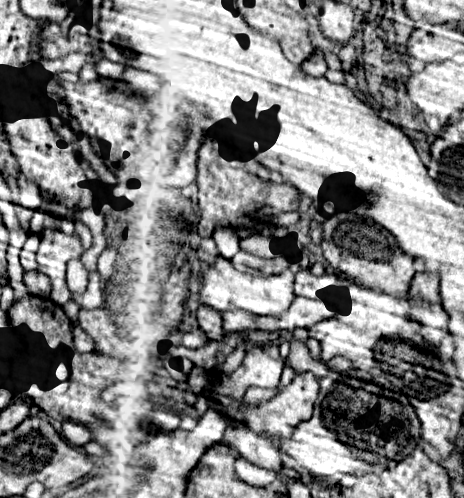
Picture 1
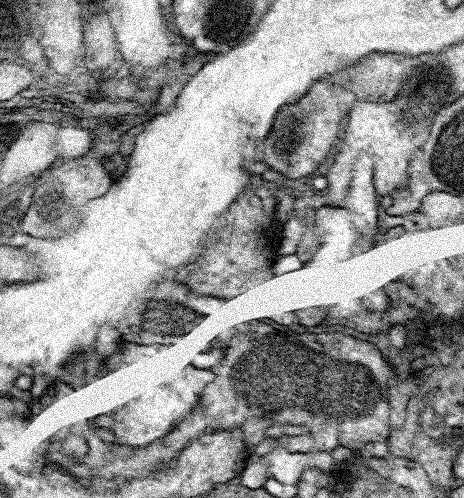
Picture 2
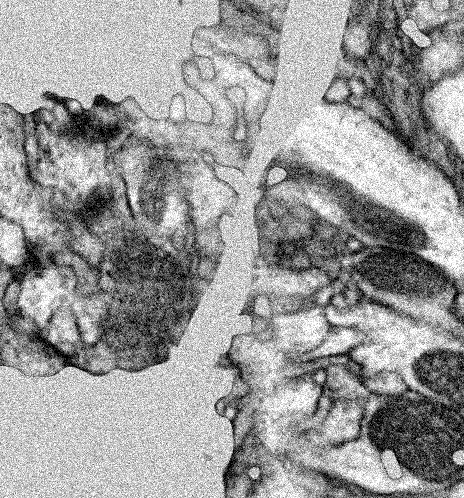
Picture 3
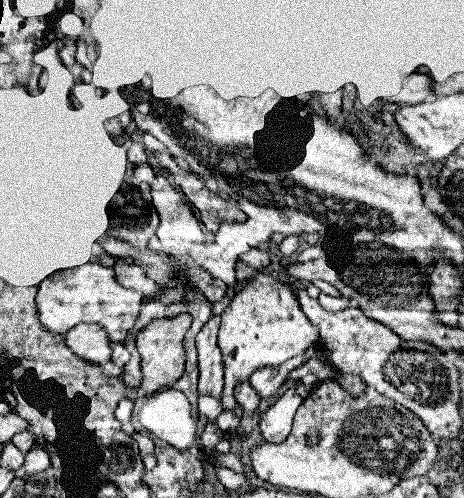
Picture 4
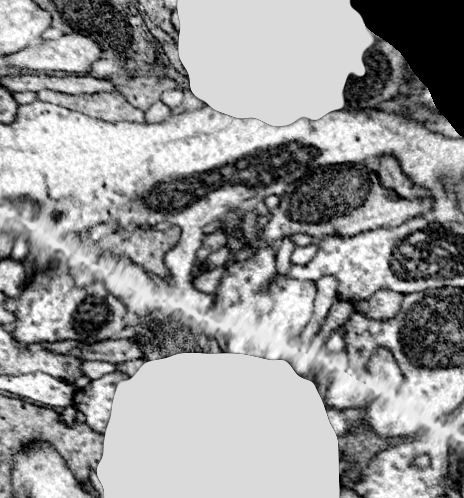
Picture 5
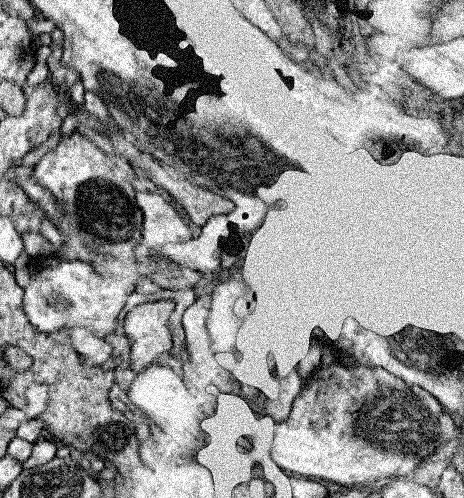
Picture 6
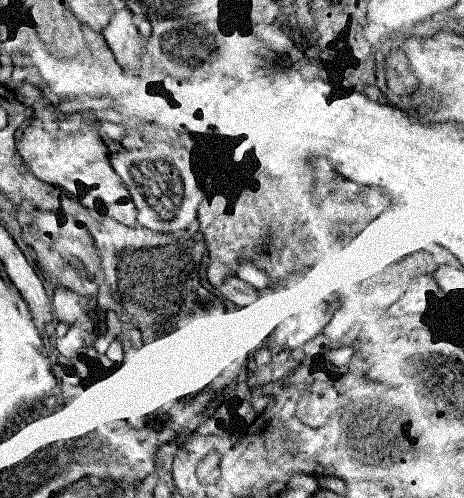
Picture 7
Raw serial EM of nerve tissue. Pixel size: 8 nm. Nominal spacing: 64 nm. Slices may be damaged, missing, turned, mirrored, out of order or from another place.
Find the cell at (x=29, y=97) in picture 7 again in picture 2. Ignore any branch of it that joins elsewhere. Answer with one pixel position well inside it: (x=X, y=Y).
(x=79, y=381)

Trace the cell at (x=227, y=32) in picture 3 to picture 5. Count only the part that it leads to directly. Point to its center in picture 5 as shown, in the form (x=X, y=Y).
(x=111, y=108)

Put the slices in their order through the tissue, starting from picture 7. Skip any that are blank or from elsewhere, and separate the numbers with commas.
7, 2, 1, 3, 5, 4, 6

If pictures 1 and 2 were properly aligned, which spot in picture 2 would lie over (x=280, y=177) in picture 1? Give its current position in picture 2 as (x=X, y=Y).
(x=227, y=214)

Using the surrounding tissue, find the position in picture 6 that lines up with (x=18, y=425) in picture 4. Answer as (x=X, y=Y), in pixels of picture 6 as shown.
(x=21, y=420)

